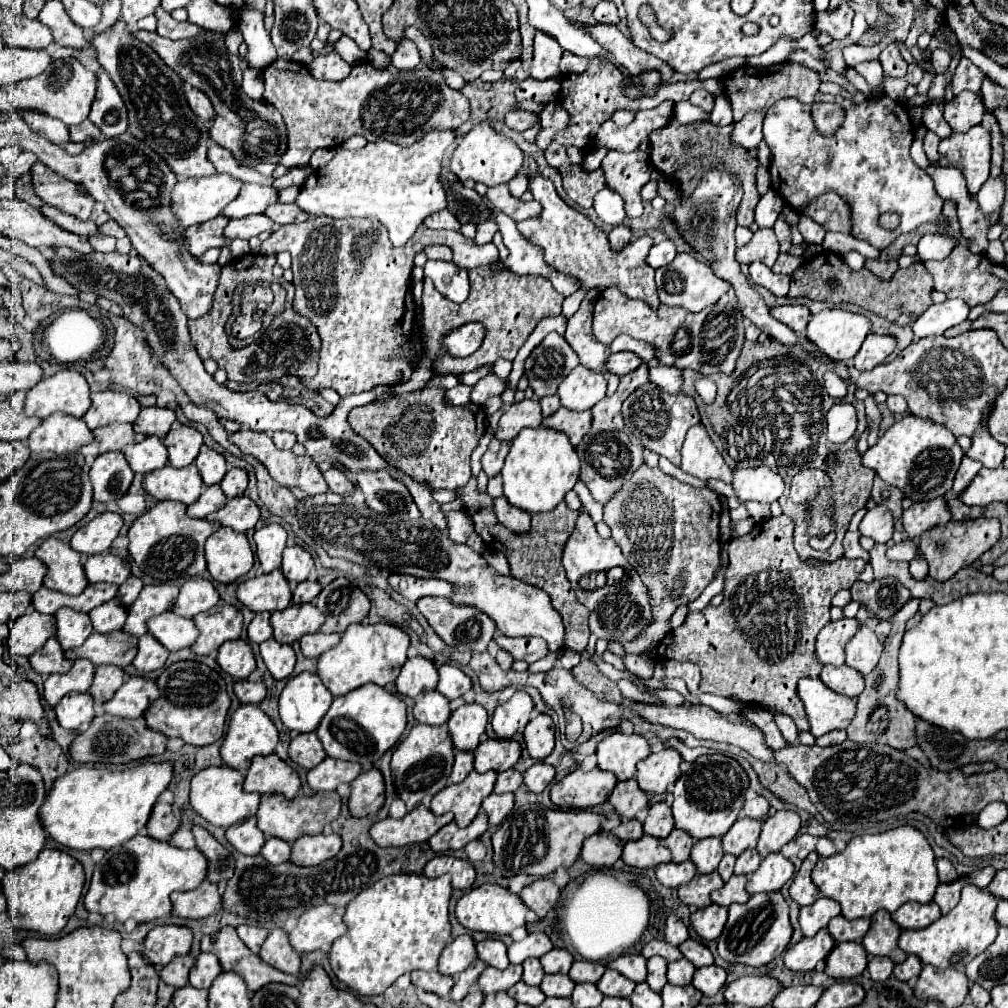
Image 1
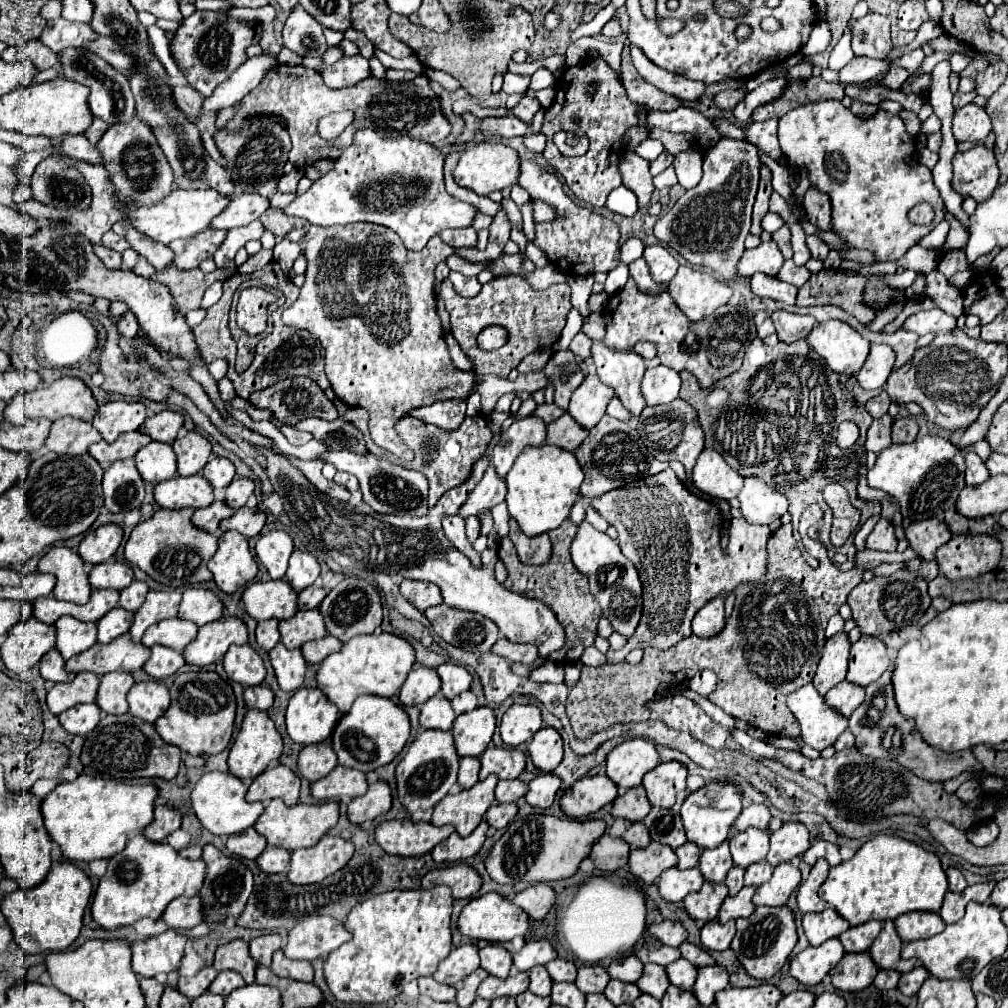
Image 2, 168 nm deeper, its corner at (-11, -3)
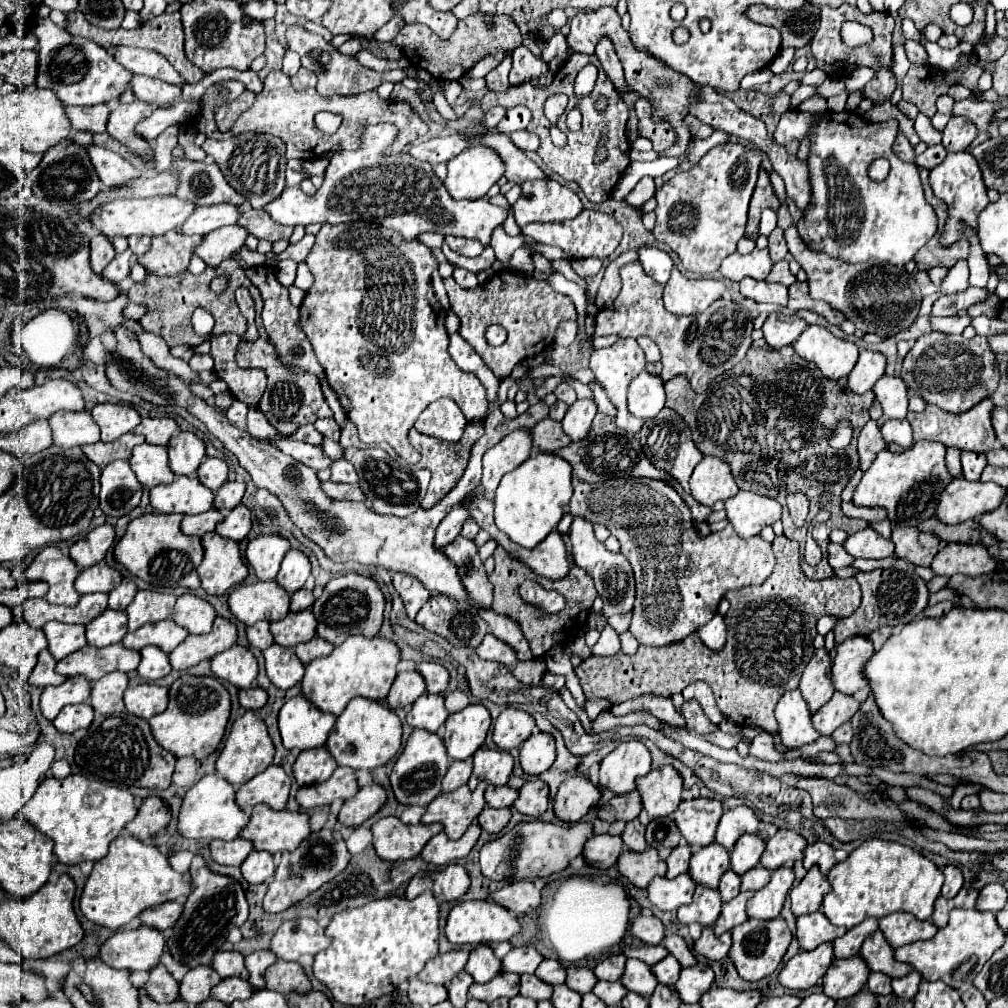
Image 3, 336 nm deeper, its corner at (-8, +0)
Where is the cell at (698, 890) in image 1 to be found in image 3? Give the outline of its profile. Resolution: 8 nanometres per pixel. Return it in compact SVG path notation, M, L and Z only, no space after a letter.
M704 885L696 887L694 901L690 905L682 905L678 909L678 921L680 923L700 923L702 927L714 925L714 921L720 915L720 891L718 889L708 889Z

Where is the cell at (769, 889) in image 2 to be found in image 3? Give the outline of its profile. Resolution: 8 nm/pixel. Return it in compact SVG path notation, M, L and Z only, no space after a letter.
M792 867L774 869L770 883L766 887L762 887L760 891L756 891L754 897L748 901L748 917L756 917L756 919L778 917L792 883L794 883Z

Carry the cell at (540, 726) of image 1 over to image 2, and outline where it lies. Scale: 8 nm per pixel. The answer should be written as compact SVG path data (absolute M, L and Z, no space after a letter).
M547 726L541 728L533 736L527 750L529 750L533 764L541 772L553 772L563 760L563 742L555 728L547 728Z

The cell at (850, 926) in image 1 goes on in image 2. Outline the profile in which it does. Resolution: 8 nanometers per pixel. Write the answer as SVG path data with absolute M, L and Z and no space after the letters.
M869 920L861 926L855 926L855 928L849 928L847 932L843 932L839 936L845 952L867 952L869 946L873 944L873 940L877 938L881 930L881 922L877 920Z

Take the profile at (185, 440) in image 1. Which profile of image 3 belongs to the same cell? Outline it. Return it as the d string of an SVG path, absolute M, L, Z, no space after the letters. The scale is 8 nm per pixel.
M180 431L168 443L168 457L170 469L176 475L194 475L202 459L206 457L204 441L188 431Z

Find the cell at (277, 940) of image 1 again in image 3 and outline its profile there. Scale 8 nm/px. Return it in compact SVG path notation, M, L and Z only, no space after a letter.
M276 959L276 963L266 971L266 987L284 995L288 995L290 991L306 993L310 991L310 979L306 977L300 963Z

